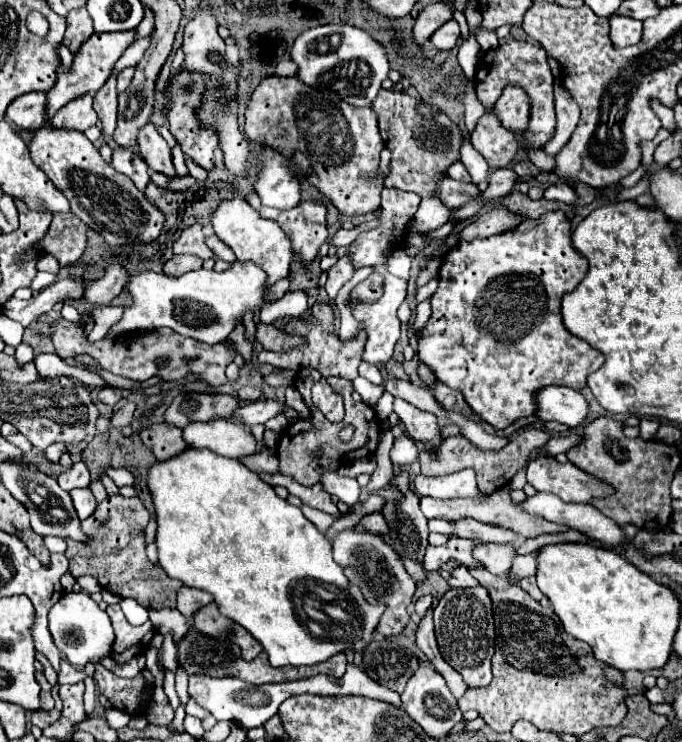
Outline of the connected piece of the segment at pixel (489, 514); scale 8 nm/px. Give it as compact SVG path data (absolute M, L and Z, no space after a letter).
M497 490L485 500L471 500L471 498L459 498L459 500L421 498L421 512L425 514L425 518L443 518L443 520L475 518L475 520L481 520L481 522L489 522L489 524L497 524L497 526L505 526L505 528L517 530L517 534L521 534L523 538L535 538L539 534L547 534L547 532L565 532L565 530L569 530L569 528L565 528L561 524L545 522L543 518L533 518L531 514L525 514L519 506L515 506L515 502L511 502L511 498L509 498L509 494L505 490Z

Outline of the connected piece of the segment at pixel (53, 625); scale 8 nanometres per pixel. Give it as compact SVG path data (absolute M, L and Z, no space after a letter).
M65 592L59 598L59 602L49 612L49 630L57 648L75 668L83 668L87 662L101 660L113 652L115 632L111 620L107 612L103 612L85 592Z

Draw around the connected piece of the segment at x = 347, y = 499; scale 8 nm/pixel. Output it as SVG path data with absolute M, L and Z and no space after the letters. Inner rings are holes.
M325 472L321 476L321 484L329 494L335 494L347 506L353 506L359 498L359 484L355 478L337 476L337 472Z

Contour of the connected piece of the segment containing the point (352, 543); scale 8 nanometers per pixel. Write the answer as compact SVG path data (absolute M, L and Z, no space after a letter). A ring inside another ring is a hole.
M343 530L333 540L333 558L343 568L345 576L349 578L349 584L361 588L369 604L385 604L385 612L379 618L375 632L381 636L401 634L409 622L407 608L413 602L415 580L405 572L403 562L395 554L395 550L385 544L383 538L377 534L359 534L355 530Z

